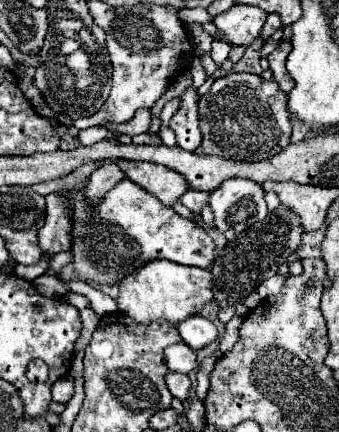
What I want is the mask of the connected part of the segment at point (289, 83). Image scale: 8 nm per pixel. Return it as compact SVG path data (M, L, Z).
M282 41L270 55L268 55L268 61L270 61L270 69L274 73L274 79L278 81L280 89L284 93L288 93L292 87L294 87L294 79L290 77L290 73L286 71L286 57L288 53L292 51L292 43L290 41Z

